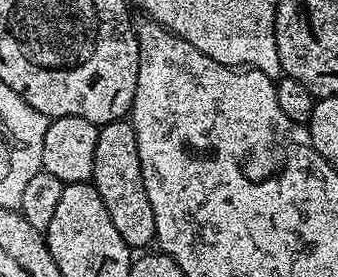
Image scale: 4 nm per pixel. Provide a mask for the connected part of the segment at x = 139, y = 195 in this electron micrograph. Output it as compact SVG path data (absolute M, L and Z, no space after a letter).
M131 122L106 123L100 127L90 182L98 189L98 197L102 197L102 205L106 205L110 221L114 221L114 229L118 229L128 247L139 249L155 240L154 209L150 209L150 197L146 197L138 157L138 137L134 137Z

